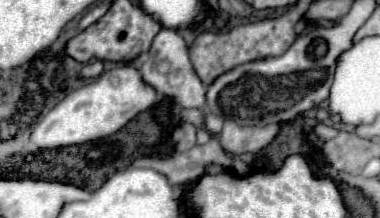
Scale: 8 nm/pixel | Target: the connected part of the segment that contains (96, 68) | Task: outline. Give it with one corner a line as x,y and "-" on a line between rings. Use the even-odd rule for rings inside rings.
94,60
94,62
84,64
84,68
82,68
80,74
82,74
82,78
98,78
102,74
102,62

